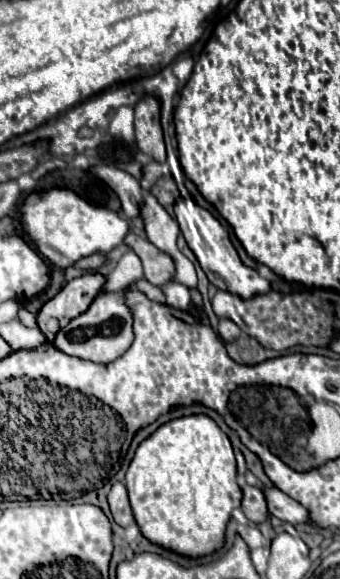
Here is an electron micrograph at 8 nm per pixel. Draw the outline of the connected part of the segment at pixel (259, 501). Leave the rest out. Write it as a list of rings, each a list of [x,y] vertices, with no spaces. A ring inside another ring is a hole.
[[[243,487],[241,509],[245,517],[253,523],[263,523],[269,519],[269,509],[265,505],[265,493],[259,487]]]

